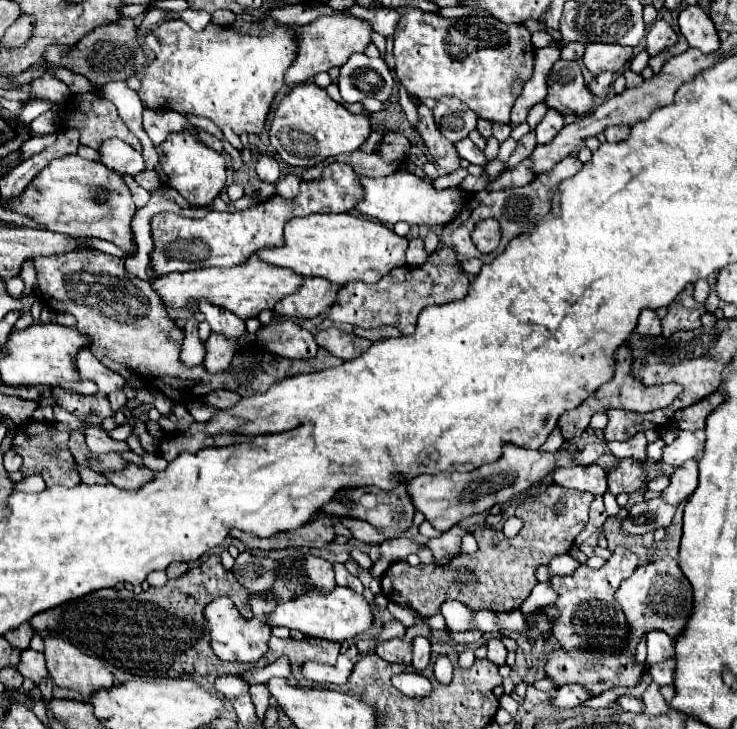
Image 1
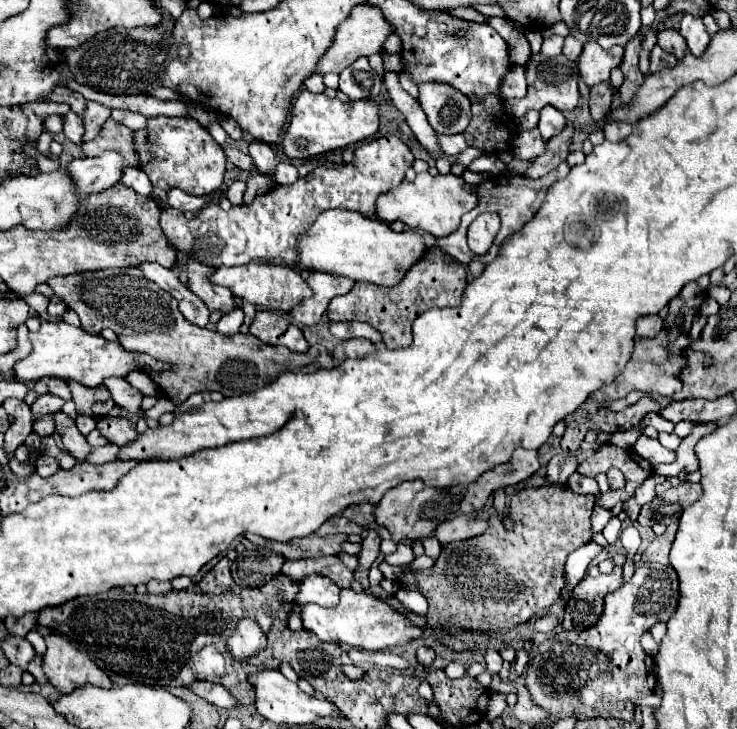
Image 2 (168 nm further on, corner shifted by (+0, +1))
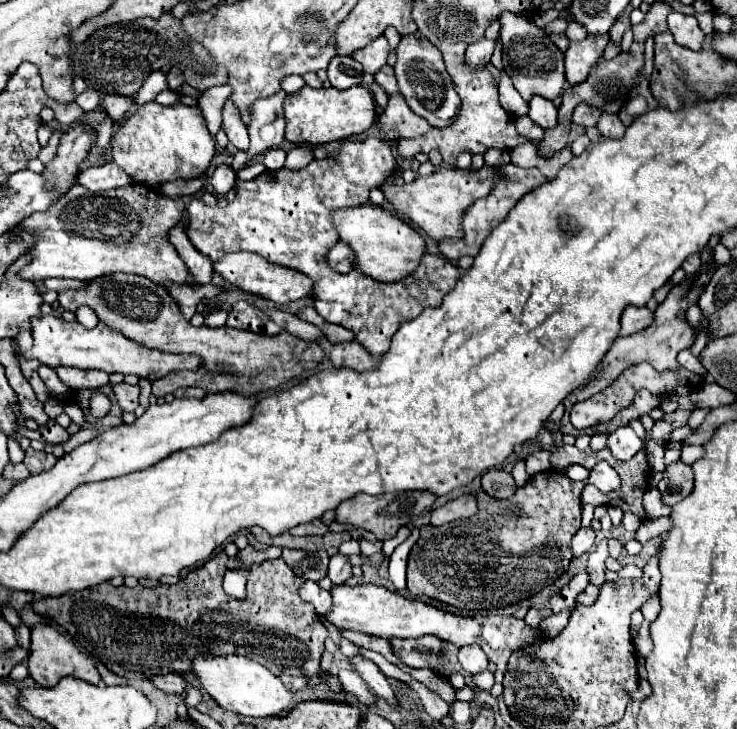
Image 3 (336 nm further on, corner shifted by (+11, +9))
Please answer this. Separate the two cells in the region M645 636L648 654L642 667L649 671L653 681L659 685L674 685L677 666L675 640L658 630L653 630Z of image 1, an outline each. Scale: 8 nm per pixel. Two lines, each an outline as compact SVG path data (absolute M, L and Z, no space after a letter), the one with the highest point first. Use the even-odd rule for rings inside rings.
M653 630L645 636L648 654L642 667L646 671L649 671L653 665L660 664L661 661L675 657L675 640L671 639L667 633Z
M671 657L667 661L661 661L660 664L653 665L649 673L653 681L656 681L661 686L674 685L676 666L677 661L675 657Z

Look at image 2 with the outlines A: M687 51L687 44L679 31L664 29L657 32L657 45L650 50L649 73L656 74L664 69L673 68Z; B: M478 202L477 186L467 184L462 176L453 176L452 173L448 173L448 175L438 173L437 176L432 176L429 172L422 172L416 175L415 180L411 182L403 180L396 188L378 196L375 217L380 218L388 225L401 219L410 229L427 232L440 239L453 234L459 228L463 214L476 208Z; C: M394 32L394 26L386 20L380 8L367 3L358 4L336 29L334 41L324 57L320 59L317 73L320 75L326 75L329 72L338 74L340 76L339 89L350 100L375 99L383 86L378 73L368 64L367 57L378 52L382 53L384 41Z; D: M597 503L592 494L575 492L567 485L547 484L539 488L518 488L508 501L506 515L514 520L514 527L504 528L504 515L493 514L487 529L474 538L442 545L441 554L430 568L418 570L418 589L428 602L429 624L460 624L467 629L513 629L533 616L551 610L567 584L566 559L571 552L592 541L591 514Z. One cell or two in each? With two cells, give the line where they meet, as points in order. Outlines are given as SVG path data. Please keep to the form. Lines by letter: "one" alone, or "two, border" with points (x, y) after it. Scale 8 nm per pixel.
A: two, border (656, 45), (670, 53), (677, 62)
B: one
C: two, border (366, 57), (358, 57), (339, 75)
D: one

